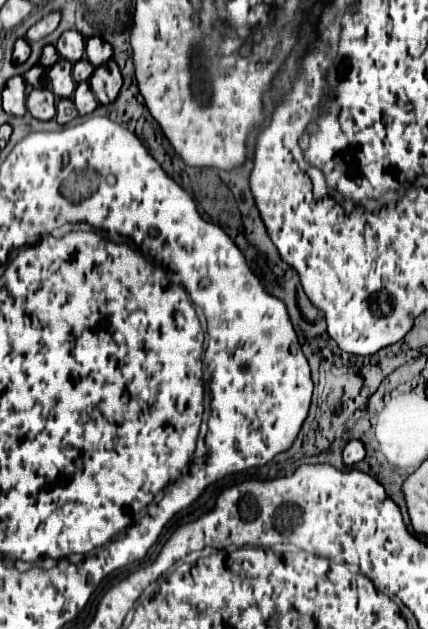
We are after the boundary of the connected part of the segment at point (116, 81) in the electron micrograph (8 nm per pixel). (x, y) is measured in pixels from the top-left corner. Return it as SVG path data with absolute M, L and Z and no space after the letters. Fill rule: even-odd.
M108 60L104 66L98 66L88 80L96 100L100 104L112 104L118 98L118 92L122 88L122 74L114 60Z

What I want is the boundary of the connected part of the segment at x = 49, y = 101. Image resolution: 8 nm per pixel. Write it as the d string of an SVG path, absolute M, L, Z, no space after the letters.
M32 90L26 98L28 112L38 120L52 120L56 114L56 100L50 90Z

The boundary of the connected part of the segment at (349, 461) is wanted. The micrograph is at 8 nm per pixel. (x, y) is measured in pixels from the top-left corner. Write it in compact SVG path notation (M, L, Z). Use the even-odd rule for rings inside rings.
M350 440L344 448L344 464L352 466L356 462L360 462L366 456L366 448L362 440Z

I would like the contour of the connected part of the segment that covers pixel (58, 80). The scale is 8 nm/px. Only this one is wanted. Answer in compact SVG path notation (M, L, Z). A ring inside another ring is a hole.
M60 58L54 66L50 66L48 76L52 80L52 88L58 98L70 98L74 94L76 82L72 80L72 62Z

